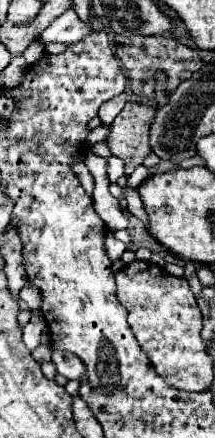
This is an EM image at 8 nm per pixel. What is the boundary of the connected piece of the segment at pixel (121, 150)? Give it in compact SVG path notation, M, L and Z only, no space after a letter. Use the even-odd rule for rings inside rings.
M127 103L123 111L111 123L109 137L105 143L109 145L115 157L125 161L125 175L131 175L137 165L151 153L149 147L149 127L155 109L141 103ZM133 163L133 169L131 169Z

